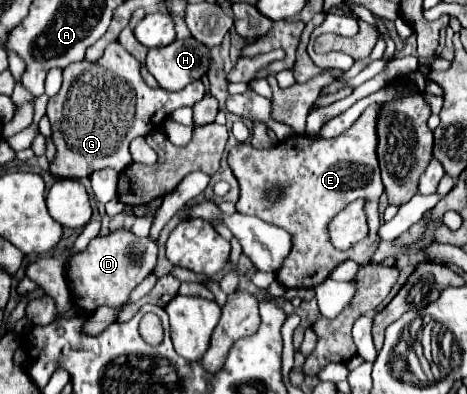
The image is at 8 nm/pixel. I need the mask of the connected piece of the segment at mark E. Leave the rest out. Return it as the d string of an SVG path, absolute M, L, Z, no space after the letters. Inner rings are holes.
M371 105L361 113L361 117L339 137L321 139L307 133L287 137L269 149L257 149L249 141L237 143L229 151L229 167L241 185L241 197L237 201L237 211L245 215L255 215L271 225L277 225L293 237L293 253L285 259L285 265L275 273L275 279L287 289L315 287L323 283L329 273L345 259L359 261L367 265L379 247L379 211L377 201L383 193L383 183L379 177L379 163L375 155L377 133L375 117L379 107ZM271 183L281 183L285 187L285 197L277 205L269 205L263 199L265 189ZM363 197L367 201L367 223L369 235L355 249L339 251L329 239L329 223L333 217L345 209L351 201Z

